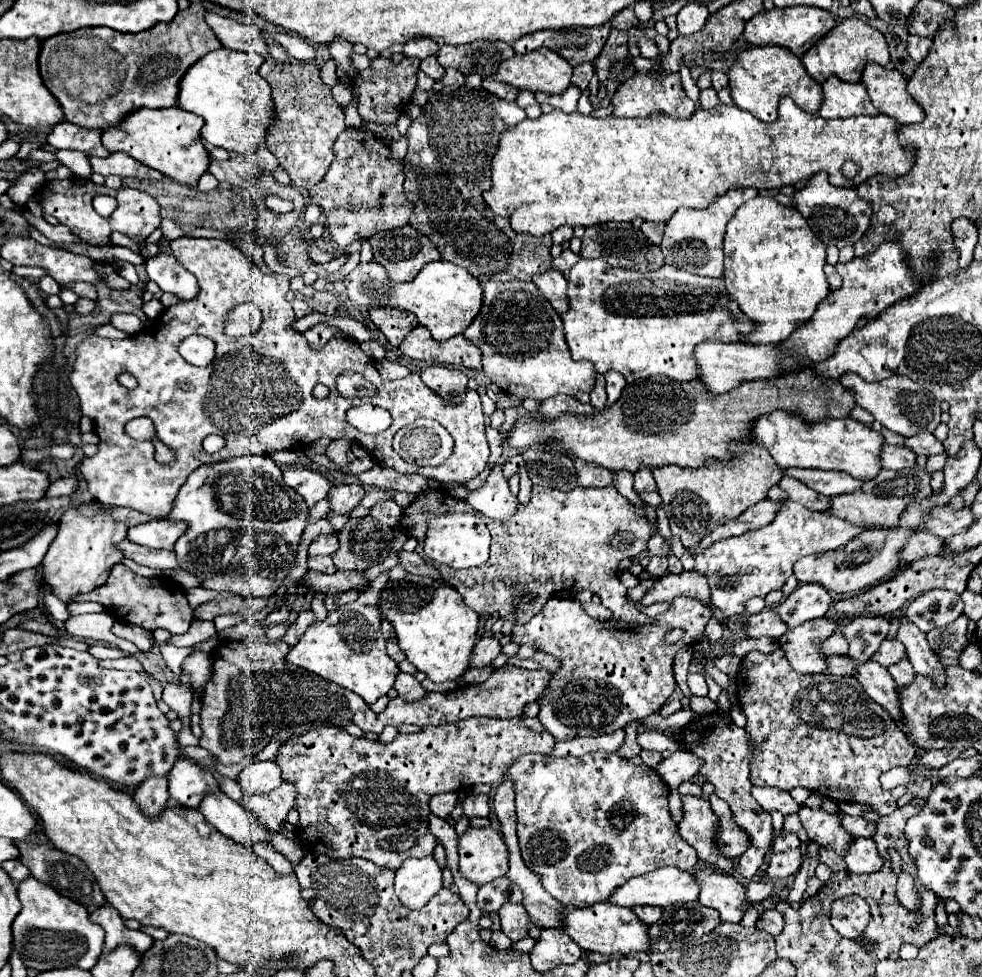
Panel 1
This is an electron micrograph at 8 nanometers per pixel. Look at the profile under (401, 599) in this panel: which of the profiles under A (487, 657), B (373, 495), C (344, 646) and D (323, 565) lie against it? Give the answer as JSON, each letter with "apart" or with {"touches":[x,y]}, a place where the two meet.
{"A":{"touches":[471,653]},"B":"apart","C":{"touches":[378,599]},"D":"apart"}

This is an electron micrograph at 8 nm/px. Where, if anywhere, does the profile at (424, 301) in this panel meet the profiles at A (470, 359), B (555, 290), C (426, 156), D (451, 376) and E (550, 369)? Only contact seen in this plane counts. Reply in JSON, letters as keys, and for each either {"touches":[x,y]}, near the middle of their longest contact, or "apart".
{"A":{"touches":[434,338]},"B":"apart","C":{"touches":[462,267]},"D":"apart","E":{"touches":[478,310]}}

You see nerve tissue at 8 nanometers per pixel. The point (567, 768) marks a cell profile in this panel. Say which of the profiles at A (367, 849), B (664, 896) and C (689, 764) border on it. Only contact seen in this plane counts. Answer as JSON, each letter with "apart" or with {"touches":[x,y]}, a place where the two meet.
{"A":{"touches":[521,755]},"B":{"touches":[649,873]},"C":{"touches":[661,779]}}

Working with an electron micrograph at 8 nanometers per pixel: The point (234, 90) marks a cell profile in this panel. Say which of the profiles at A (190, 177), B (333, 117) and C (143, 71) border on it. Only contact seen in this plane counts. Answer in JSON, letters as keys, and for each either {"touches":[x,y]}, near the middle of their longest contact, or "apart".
{"A":{"touches":[200,128]},"B":{"touches":[271,98]},"C":{"touches":[188,68]}}

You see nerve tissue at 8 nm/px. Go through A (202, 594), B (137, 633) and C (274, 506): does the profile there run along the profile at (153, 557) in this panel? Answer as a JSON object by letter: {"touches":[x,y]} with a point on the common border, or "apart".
{"A":"apart","B":"apart","C":{"touches":[176,558]}}

